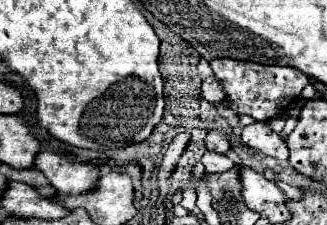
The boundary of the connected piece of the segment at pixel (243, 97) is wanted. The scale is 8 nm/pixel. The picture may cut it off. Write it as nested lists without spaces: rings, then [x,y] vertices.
[[[231,58],[211,60],[209,64],[215,72],[215,78],[225,90],[225,106],[229,106],[235,114],[249,114],[257,122],[269,122],[273,118],[279,118],[279,112],[291,108],[291,104],[301,96],[301,90],[309,84],[309,78],[291,66],[265,66]]]

